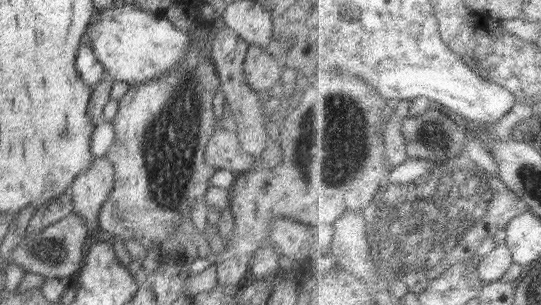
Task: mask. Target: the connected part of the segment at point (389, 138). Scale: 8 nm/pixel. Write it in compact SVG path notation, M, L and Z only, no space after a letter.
M394 100L391 101L391 105L394 112L387 123L389 130L387 130L385 140L387 142L387 156L391 160L391 166L394 170L397 170L398 167L409 162L412 158L409 143L404 141L402 132L402 126L407 120L407 115L411 112L411 100Z

